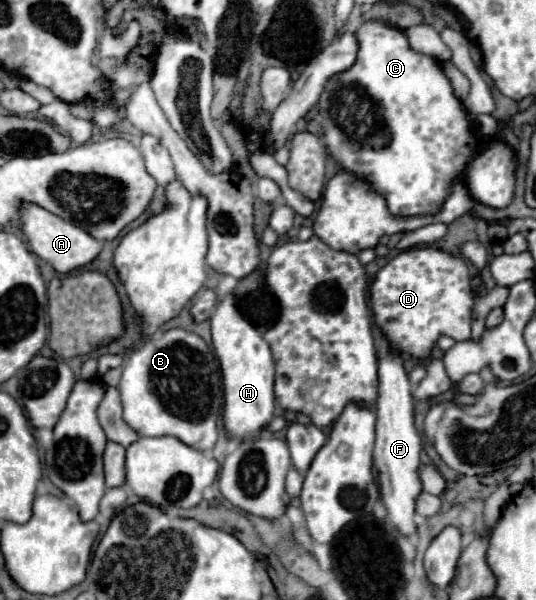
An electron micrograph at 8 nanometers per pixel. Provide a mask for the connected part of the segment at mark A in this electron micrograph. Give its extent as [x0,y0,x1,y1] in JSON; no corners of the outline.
[20,203,102,275]

